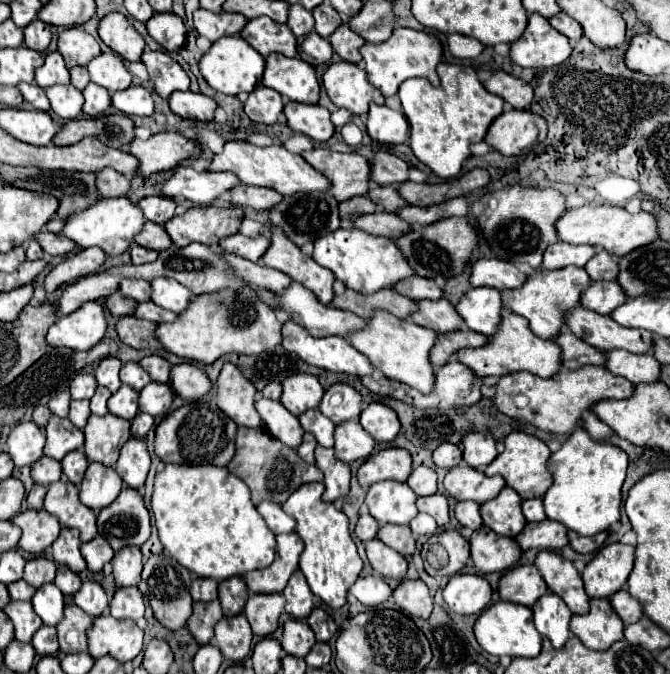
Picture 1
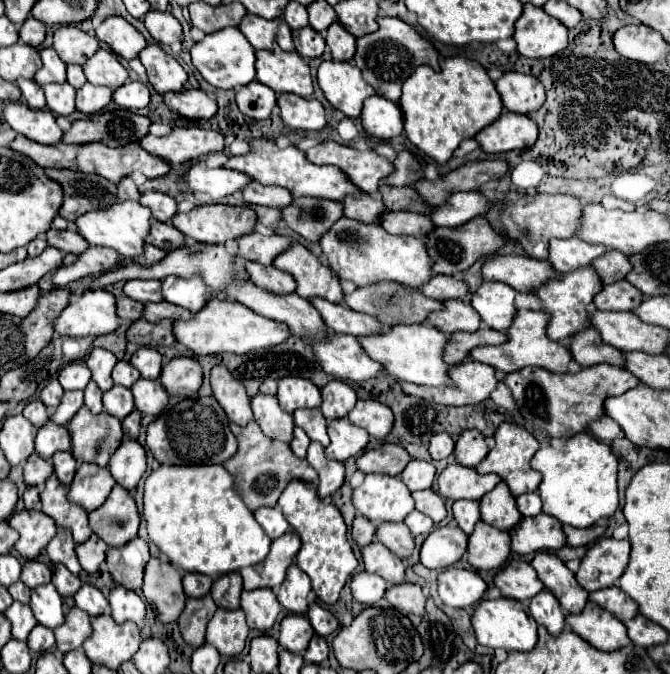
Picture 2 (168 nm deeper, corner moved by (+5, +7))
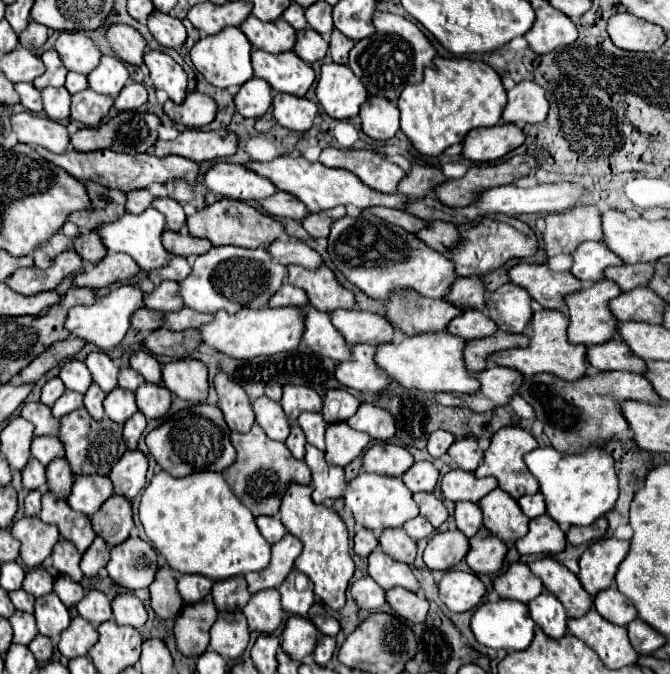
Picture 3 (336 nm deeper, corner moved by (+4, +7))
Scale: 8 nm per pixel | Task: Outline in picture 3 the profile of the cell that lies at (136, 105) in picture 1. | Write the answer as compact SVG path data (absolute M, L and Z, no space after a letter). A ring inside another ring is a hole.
M130 82L130 84L126 84L126 86L120 90L118 98L114 100L114 108L116 108L118 112L136 110L136 108L140 108L146 100L148 100L148 94L146 94L144 84Z

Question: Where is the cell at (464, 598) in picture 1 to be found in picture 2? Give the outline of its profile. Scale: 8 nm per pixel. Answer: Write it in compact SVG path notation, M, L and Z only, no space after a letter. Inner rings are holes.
M447 568L439 574L439 596L445 606L467 608L481 600L487 584L475 570Z

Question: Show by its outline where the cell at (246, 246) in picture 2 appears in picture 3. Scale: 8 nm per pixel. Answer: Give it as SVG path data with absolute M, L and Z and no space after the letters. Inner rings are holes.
M274 240L274 244L266 246L266 250L274 260L278 260L284 266L298 264L304 268L318 268L322 264L320 254L300 240L288 240L288 242Z

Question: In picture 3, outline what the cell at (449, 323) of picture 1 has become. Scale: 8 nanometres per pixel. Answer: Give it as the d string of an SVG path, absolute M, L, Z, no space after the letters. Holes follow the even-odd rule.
M466 310L464 314L456 316L446 330L454 336L460 336L464 340L474 340L474 338L484 338L484 336L492 336L498 328L496 324L490 320L490 316L486 316L480 310Z

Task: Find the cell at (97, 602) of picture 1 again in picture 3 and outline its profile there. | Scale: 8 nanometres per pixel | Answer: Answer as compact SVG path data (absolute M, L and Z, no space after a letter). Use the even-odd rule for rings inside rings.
M90 590L78 604L78 614L82 618L86 618L90 624L100 626L102 622L112 618L112 608L110 608L110 600L106 598L106 594L102 594L100 590Z

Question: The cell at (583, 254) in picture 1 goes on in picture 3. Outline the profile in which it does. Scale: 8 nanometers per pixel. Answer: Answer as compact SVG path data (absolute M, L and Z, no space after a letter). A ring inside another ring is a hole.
M584 242L570 256L574 260L570 272L582 282L596 282L604 278L606 266L622 264L622 260L602 242Z

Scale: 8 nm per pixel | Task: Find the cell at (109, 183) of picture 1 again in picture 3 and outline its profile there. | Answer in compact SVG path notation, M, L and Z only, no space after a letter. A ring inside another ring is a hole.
M148 190L126 192L126 210L132 212L132 214L140 214L150 206L152 200L154 200L154 196Z

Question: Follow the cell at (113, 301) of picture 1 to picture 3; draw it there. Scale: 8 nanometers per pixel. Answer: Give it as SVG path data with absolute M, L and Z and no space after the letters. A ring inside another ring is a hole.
M138 308L134 314L132 314L132 318L130 318L130 324L132 324L132 328L136 328L136 330L156 330L156 328L160 328L164 322L162 322L162 314L160 312L156 312L156 310L152 310L152 308Z

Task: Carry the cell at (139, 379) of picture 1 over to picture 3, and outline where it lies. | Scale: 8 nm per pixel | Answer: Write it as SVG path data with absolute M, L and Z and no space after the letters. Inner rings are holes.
M122 368L120 374L118 374L118 386L120 388L126 388L126 390L136 390L140 384L144 384L144 378L132 370L132 368Z

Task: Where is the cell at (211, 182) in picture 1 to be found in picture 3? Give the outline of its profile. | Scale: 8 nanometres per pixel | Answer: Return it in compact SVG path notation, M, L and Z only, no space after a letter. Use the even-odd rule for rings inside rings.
M216 162L204 174L204 184L216 196L232 200L262 200L278 192L278 188L270 180L240 164L228 162Z

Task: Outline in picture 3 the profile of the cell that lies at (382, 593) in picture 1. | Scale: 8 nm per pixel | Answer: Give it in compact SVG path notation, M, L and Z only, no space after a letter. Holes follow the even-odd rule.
M364 576L364 578L356 580L350 588L350 594L356 600L358 608L368 610L368 612L376 612L386 602L384 590L370 576Z

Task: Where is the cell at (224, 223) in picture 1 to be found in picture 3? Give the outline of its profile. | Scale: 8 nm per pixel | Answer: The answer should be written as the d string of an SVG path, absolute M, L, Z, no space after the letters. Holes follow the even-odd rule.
M230 198L218 200L212 206L206 206L204 210L196 212L194 216L190 216L186 220L186 226L188 226L188 232L192 236L206 238L214 246L232 244L232 246L242 246L242 248L268 246L280 236L280 232L284 232L282 224L278 220L274 220L272 216L266 216L266 214L258 212L256 208L248 206L246 202L238 202L238 200L230 200Z

